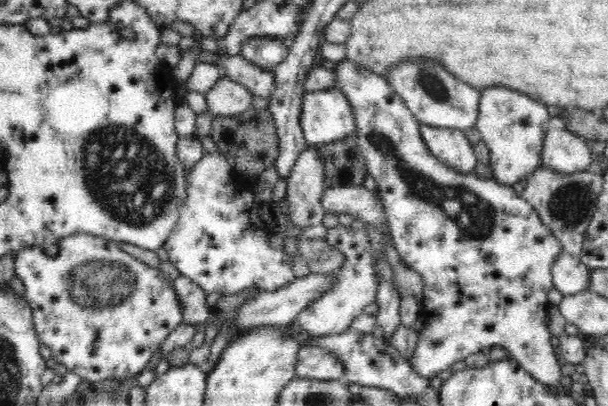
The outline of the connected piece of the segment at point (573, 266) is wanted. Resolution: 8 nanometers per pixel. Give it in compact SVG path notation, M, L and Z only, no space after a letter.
M562 250L552 264L551 272L553 285L562 295L572 295L582 290L588 290L590 272L579 256Z

